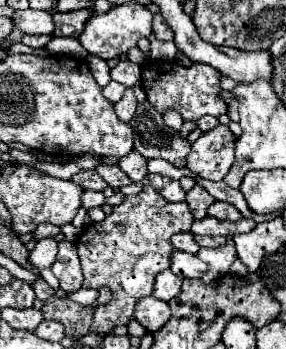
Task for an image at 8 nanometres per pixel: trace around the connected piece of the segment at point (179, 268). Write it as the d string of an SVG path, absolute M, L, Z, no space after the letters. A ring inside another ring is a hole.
M174 250L170 270L182 278L200 278L208 270L208 264L202 262L196 254Z

